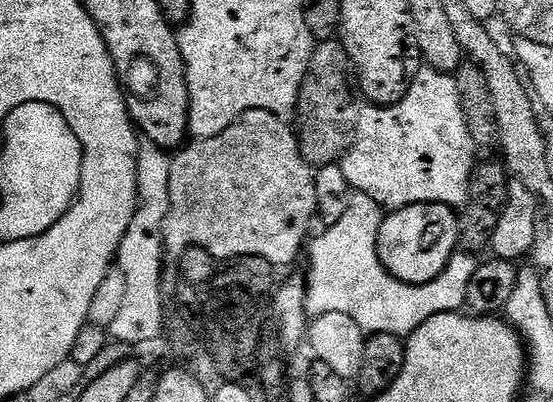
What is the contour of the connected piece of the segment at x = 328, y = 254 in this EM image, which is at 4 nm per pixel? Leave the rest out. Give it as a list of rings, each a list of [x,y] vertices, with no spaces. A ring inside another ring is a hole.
[[[352,193],[345,216],[341,216],[341,220],[337,220],[337,224],[326,227],[322,231],[324,234],[315,243],[313,243],[314,241],[310,243],[311,271],[306,271],[305,274],[308,315],[318,316],[329,312],[345,312],[345,316],[352,317],[357,326],[369,336],[383,334],[407,338],[425,320],[431,319],[435,315],[456,313],[466,305],[466,289],[469,288],[473,272],[478,266],[476,257],[456,252],[451,255],[449,264],[431,282],[426,282],[424,285],[409,285],[407,282],[401,282],[388,273],[379,258],[377,240],[384,217],[385,211],[377,204],[377,200],[369,200],[367,194]]]

